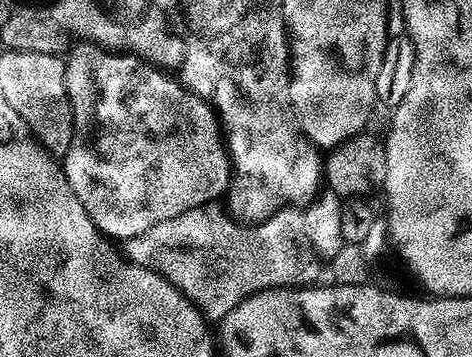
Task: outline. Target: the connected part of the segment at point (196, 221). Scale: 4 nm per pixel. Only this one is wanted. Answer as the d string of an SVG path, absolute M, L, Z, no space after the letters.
M211 204L201 206L200 208L192 208L188 212L180 212L180 216L172 216L172 220L164 220L164 224L156 224L156 228L148 228L148 232L144 232L135 238L127 238L124 242L124 253L131 262L140 264L144 268L148 268L152 272L156 272L160 276L167 278L176 289L184 296L188 296L188 300L192 300L192 304L197 308L204 317L211 323L221 323L224 316L228 316L228 312L232 312L232 308L236 308L236 304L240 304L248 296L252 296L261 290L281 290L283 288L305 288L311 284L317 283L318 278L322 274L323 259L319 257L317 251L310 240L308 240L306 230L304 229L304 214L297 205L287 204L281 209L275 211L270 218L263 219L262 222L253 224L243 224L229 209L223 208L221 205Z

